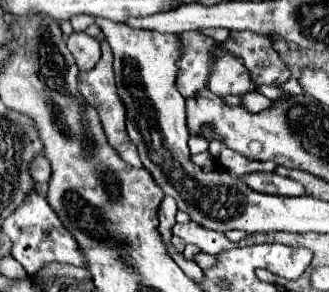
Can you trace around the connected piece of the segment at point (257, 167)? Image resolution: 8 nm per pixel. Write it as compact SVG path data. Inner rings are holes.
M219 140L211 142L209 152L213 154L215 160L219 160L221 166L225 166L229 172L235 172L237 176L243 176L249 172L271 172L271 170L275 170L275 164L271 164L271 162L249 162L249 158L241 156L239 152L225 148L225 144L221 144Z

